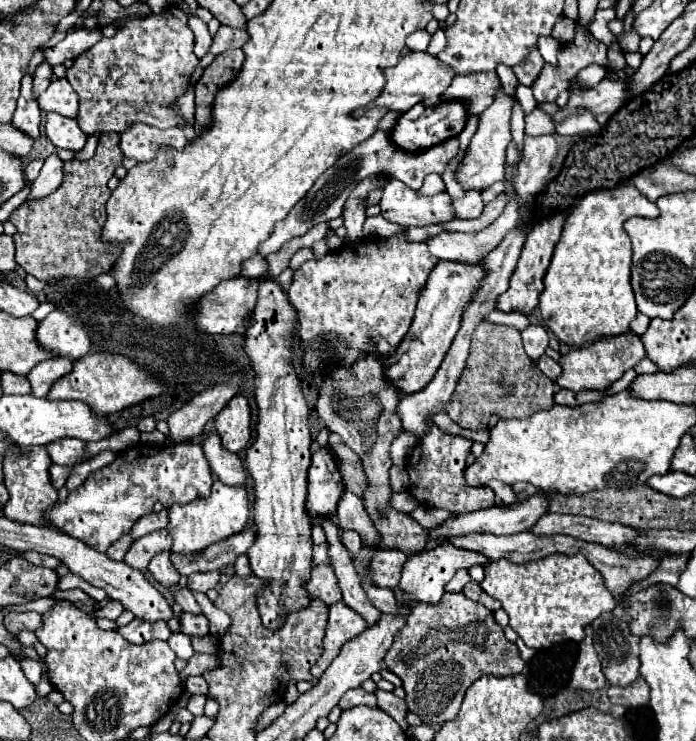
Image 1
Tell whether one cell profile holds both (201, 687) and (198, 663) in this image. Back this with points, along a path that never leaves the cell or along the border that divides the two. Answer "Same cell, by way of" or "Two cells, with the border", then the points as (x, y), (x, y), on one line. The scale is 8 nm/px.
Two cells, with the border (184, 683), (185, 679), (188, 676), (201, 676)

